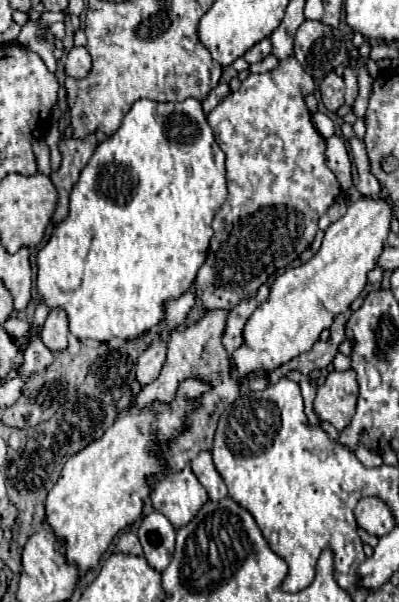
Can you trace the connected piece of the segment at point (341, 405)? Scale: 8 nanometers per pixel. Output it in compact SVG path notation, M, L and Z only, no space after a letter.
M353 369L333 371L325 383L319 385L315 397L315 413L319 419L329 421L337 431L345 429L357 405L357 375Z

